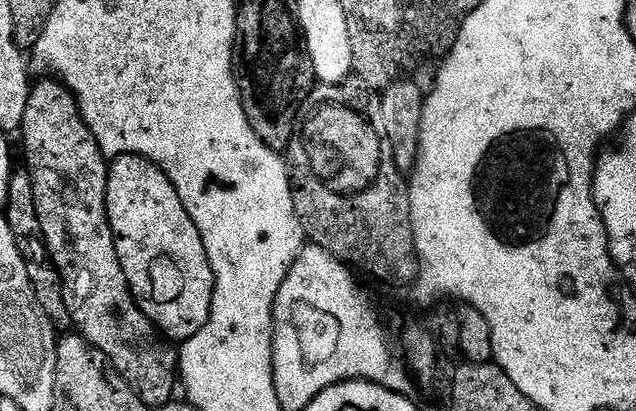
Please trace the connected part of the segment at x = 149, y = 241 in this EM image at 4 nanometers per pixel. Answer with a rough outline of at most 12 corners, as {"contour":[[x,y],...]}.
{"contour":[[106,171],[134,303],[181,344],[208,324],[214,273],[168,176]]}

